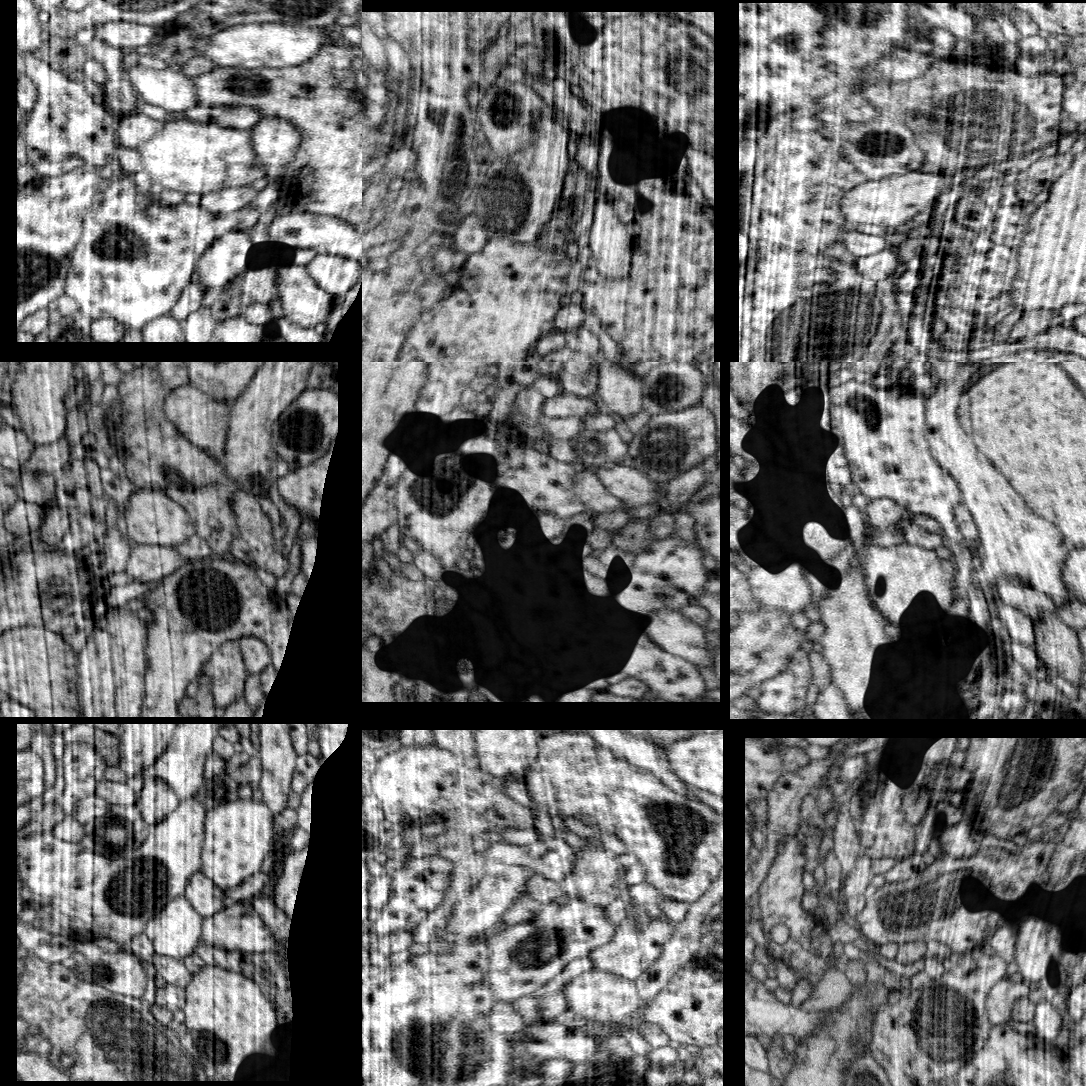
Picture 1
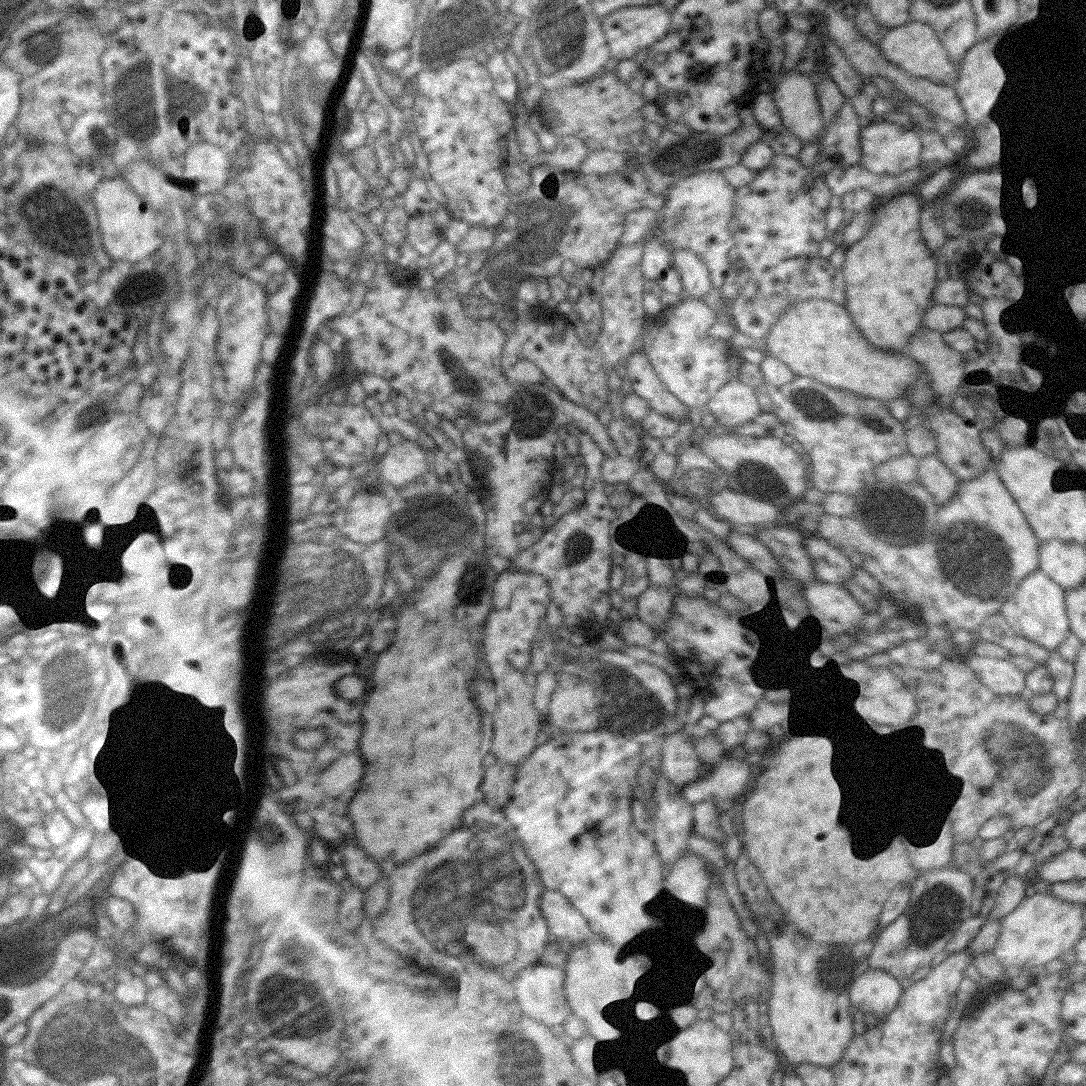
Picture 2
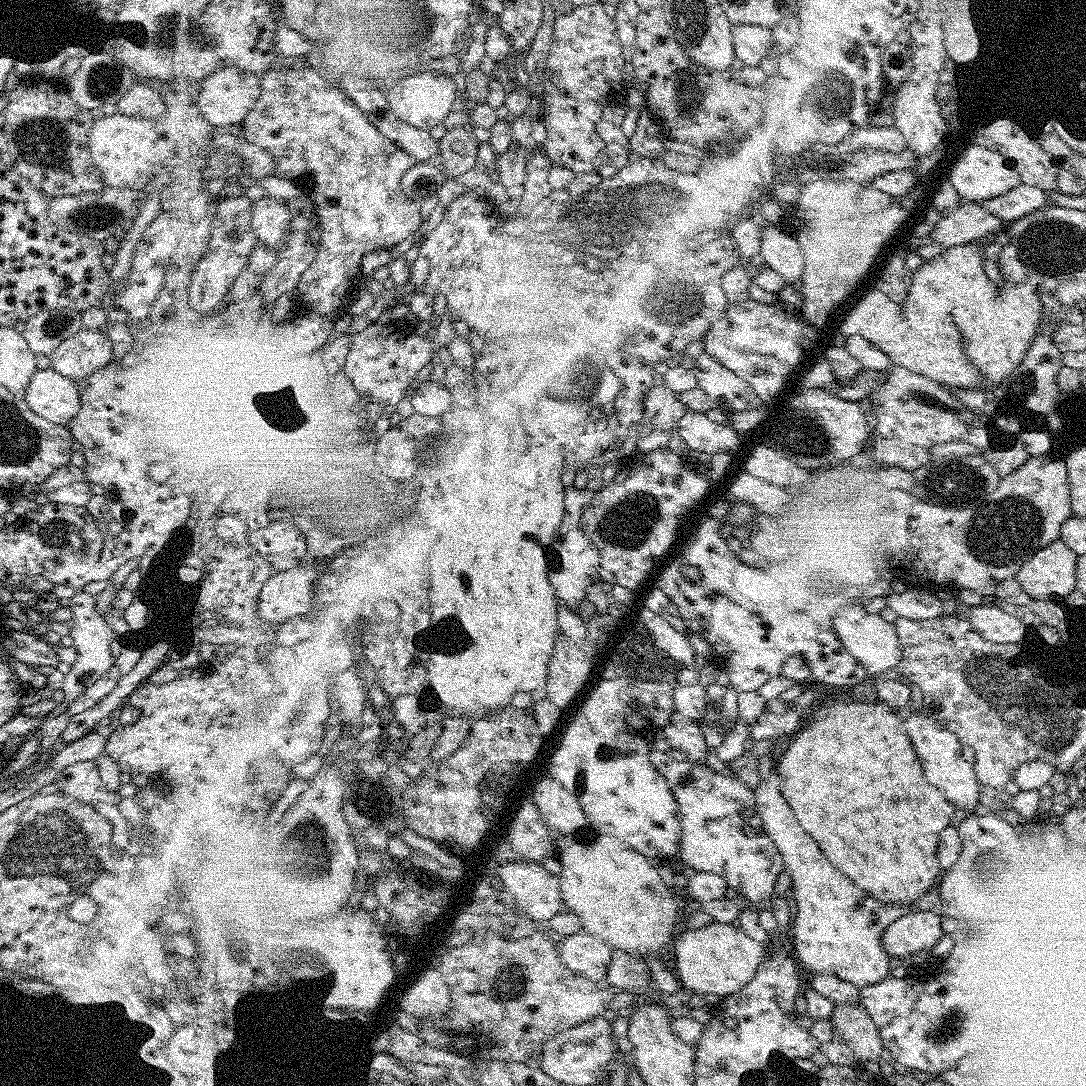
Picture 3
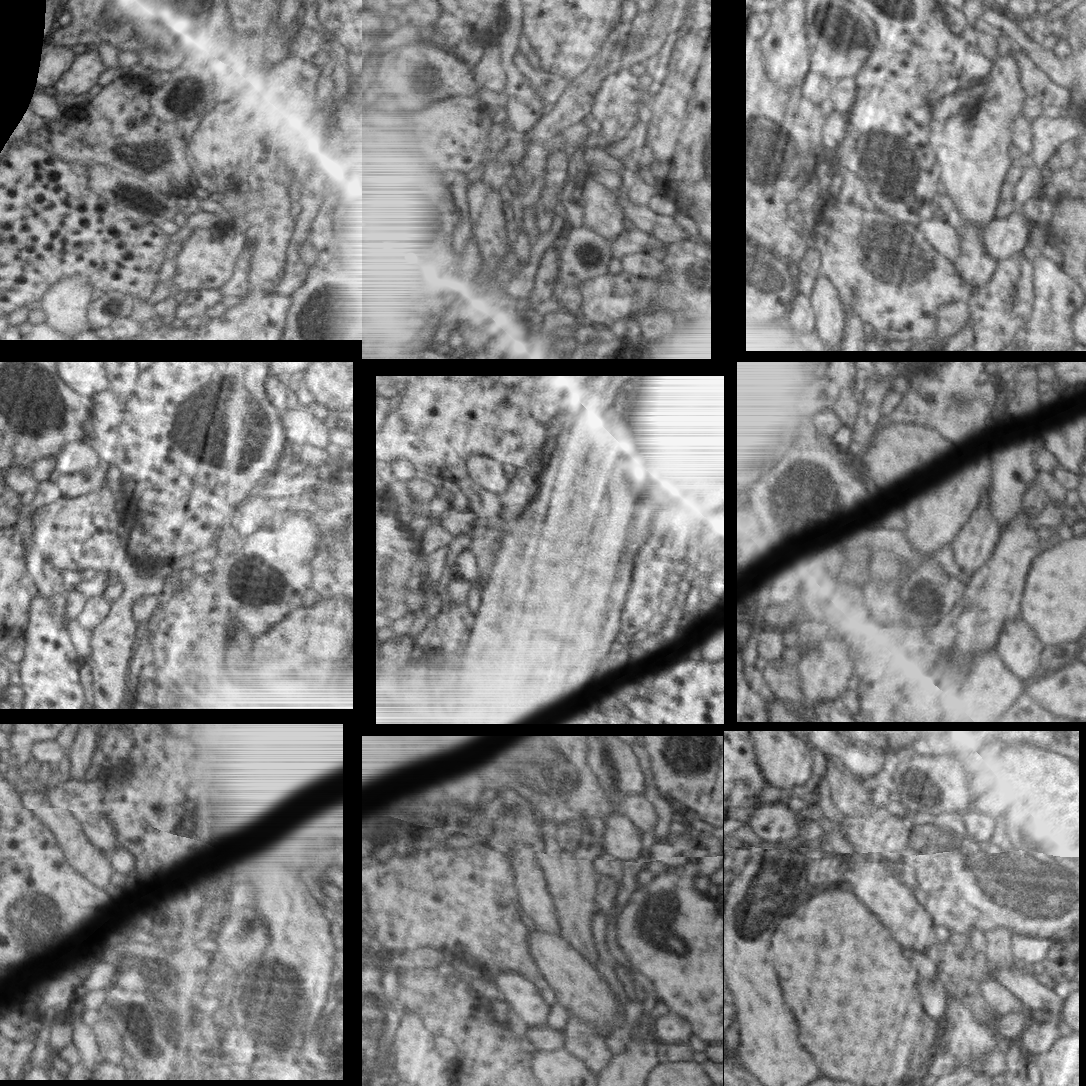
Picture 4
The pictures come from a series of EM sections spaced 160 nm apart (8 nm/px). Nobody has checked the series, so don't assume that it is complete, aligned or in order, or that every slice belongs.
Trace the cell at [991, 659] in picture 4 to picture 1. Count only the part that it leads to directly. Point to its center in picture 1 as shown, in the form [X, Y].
[178, 932]

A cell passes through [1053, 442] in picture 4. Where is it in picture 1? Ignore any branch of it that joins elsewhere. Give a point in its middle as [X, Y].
[206, 708]

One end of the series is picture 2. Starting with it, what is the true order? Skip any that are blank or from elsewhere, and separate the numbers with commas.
2, 3, 1, 4

